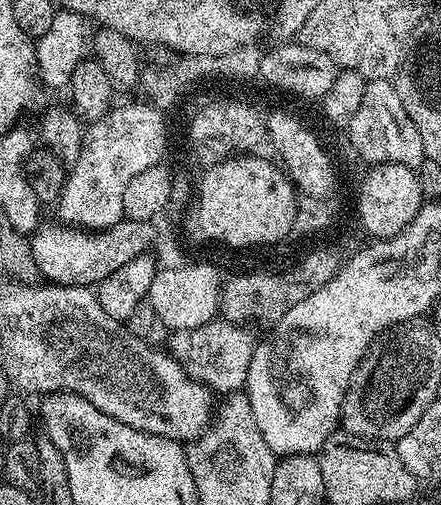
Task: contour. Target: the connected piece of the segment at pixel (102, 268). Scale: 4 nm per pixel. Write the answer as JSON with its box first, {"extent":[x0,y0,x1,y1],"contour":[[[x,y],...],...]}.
{"extent":[30,224,137,287],"contour":[[[42,224],[30,236],[32,254],[35,265],[44,280],[50,284],[63,286],[95,287],[107,275],[113,274],[125,266],[131,259],[137,258],[137,249],[93,249],[93,241],[89,241],[89,231],[67,226]]]}

